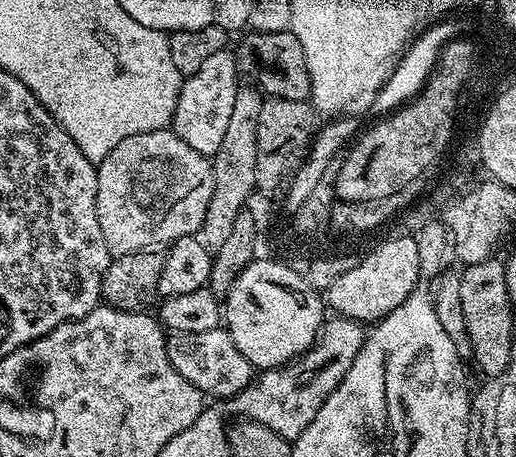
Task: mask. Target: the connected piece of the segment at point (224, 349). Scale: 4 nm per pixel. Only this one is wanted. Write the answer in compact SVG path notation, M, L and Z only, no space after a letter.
M223 327L198 333L169 333L165 339L167 359L202 395L236 398L255 376L253 364L235 347L231 335Z

